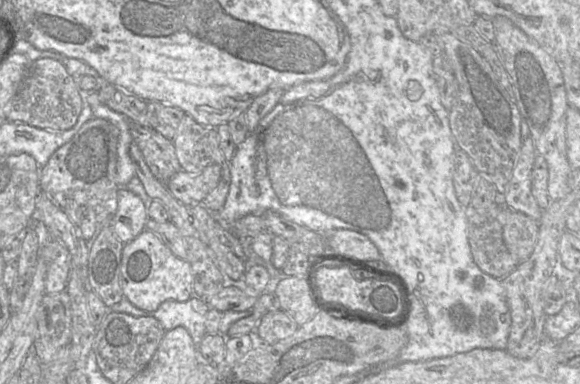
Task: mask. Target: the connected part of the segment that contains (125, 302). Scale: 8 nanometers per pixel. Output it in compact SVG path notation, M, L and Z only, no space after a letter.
M193 296L184 302L168 300L162 303L156 311L145 311L124 297L118 304L111 307L111 310L135 317L155 317L166 331L176 327L184 327L188 330L195 345L199 347L207 335L206 320L210 308L205 300Z

